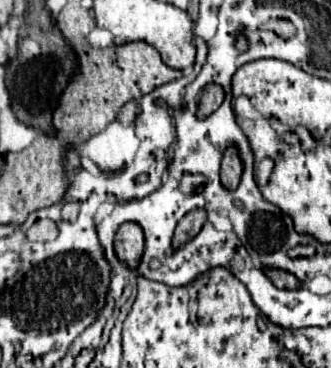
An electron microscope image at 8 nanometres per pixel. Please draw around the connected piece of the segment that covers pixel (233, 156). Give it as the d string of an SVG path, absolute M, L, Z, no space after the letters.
M229 147L225 151L223 163L221 163L221 183L223 183L223 187L233 191L239 185L241 171L243 171L243 165L241 165L241 159L237 155L237 149Z

